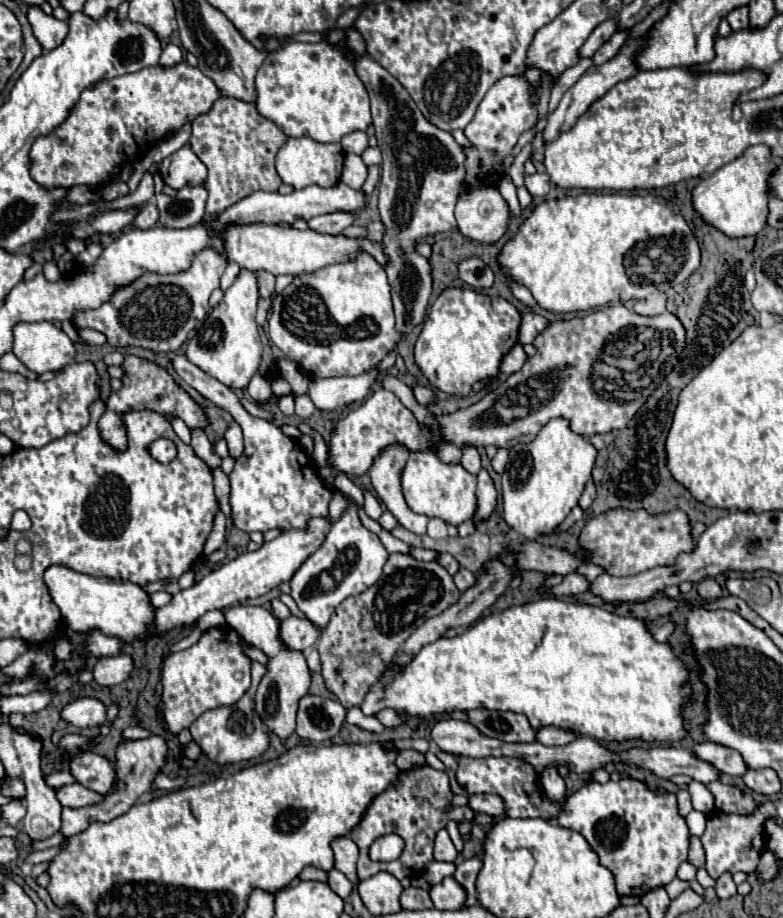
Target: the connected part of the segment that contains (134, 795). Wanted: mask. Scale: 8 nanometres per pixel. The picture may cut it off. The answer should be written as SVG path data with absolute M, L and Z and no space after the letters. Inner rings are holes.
M152 735L148 739L138 739L138 741L124 741L118 747L118 753L116 753L114 767L116 767L116 773L118 773L118 783L116 783L114 791L108 793L104 797L104 801L96 803L96 805L88 805L88 807L80 807L80 809L64 807L62 809L64 815L62 815L60 833L64 837L72 837L72 835L84 831L92 821L112 821L118 815L124 815L138 801L138 797L142 793L156 789L153 786L154 777L164 767L166 755L168 755L168 745L166 745L166 739L162 735Z

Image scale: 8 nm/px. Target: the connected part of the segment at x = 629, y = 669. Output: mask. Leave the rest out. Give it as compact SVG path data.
M542 597L538 601L520 605L520 607L510 607L502 613L490 613L480 617L472 627L468 627L462 635L454 637L454 639L438 639L436 643L424 645L420 649L420 653L412 659L410 665L406 665L404 671L398 669L388 669L384 671L382 679L368 691L368 695L364 697L364 703L360 705L364 715L376 715L380 709L392 707L398 713L406 713L406 715L418 715L424 719L430 719L434 715L440 713L448 713L448 711L470 711L476 707L486 707L486 709L500 709L500 711L514 711L514 713L522 713L530 725L534 729L538 727L560 727L560 729L568 729L576 735L590 735L598 741L630 741L630 739L642 739L648 743L674 743L686 737L686 729L684 729L684 717L682 717L682 709L690 703L692 699L692 689L690 689L690 671L684 665L684 661L680 661L672 647L668 643L658 643L652 635L652 631L648 629L646 621L640 621L636 617L622 617L616 613L610 613L602 607L594 607L594 605L580 605L580 603L568 603L556 597Z

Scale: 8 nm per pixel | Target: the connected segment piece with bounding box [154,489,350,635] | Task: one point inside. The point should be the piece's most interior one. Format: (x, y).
(250, 575)

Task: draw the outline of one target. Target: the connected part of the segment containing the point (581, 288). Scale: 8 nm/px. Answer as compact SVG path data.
M580 193L576 197L560 197L560 199L550 199L550 201L542 201L540 205L536 205L532 209L532 213L522 221L522 225L518 227L516 235L512 239L508 239L504 243L504 247L500 249L500 253L496 255L496 261L502 269L502 273L506 275L508 281L520 283L526 289L530 289L530 293L534 295L534 299L538 301L538 305L546 311L552 313L576 313L576 311L588 311L588 309L596 309L602 307L606 303L614 303L614 301L634 301L634 299L646 299L652 293L664 293L670 287L684 283L700 265L700 247L688 227L688 223L682 219L680 211L666 203L664 199L656 197L656 195L626 195L626 193Z

